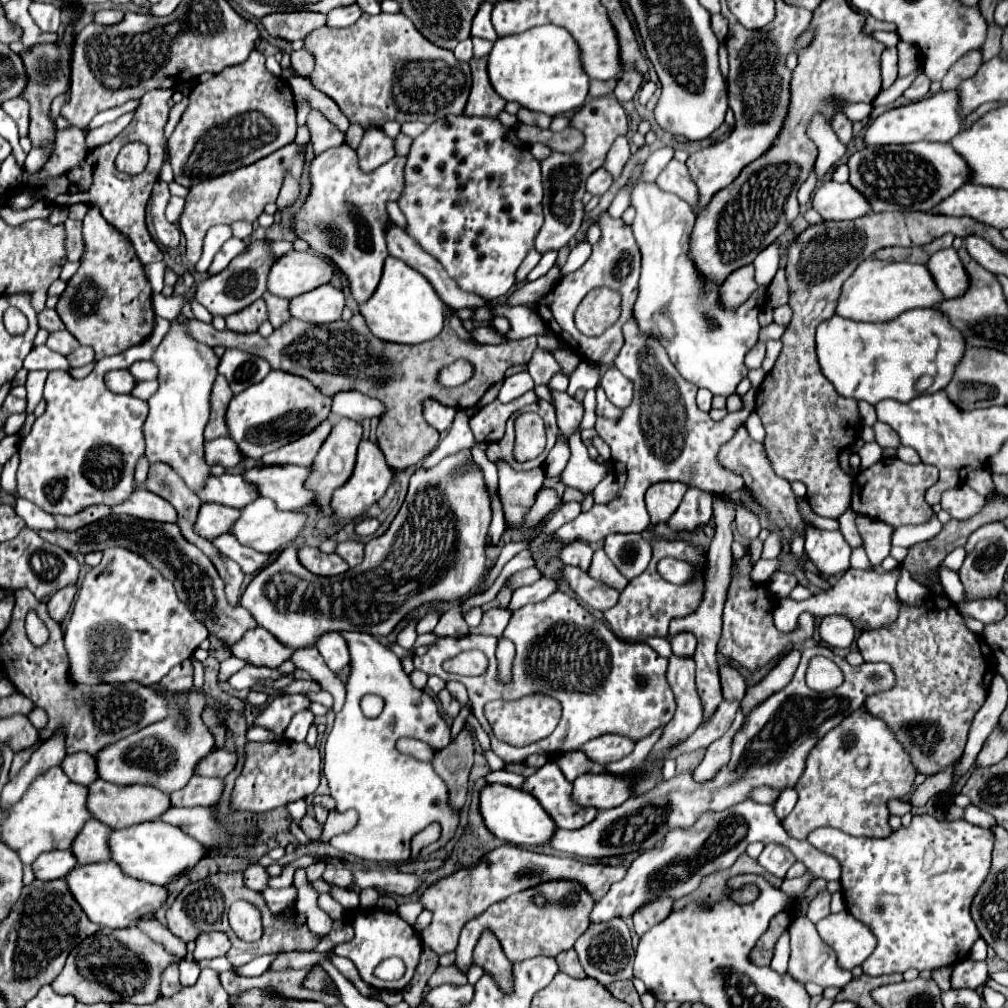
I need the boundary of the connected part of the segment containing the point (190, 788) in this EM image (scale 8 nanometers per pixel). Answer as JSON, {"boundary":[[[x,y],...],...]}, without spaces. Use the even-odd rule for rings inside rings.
{"boundary":[[[191,777],[191,781],[181,789],[171,793],[173,807],[197,807],[219,803],[225,789],[225,781],[217,777]]]}

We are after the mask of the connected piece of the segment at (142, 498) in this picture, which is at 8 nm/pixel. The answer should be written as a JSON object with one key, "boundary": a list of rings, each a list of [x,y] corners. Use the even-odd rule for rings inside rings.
{"boundary":[[[135,489],[133,495],[113,507],[113,513],[119,513],[119,515],[133,515],[133,517],[139,517],[139,519],[147,519],[147,521],[161,521],[161,523],[177,523],[177,513],[175,513],[175,507],[161,499],[159,495],[147,491],[147,489]]]}

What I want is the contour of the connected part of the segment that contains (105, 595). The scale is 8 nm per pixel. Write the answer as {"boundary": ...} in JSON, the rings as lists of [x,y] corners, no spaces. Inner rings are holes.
{"boundary":[[[113,547],[103,551],[101,563],[85,575],[73,613],[65,627],[71,679],[87,685],[95,685],[97,681],[139,681],[143,685],[157,685],[171,667],[189,659],[207,635],[207,627],[179,601],[171,581],[143,561],[143,557],[121,547]],[[101,627],[115,627],[121,633],[123,651],[109,667],[105,667],[101,659]]]}

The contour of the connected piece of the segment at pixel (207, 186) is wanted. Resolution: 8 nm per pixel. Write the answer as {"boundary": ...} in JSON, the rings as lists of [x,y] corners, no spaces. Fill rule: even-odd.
{"boundary":[[[289,143],[283,149],[271,153],[271,157],[263,157],[263,161],[257,161],[253,165],[247,165],[243,169],[235,169],[231,173],[225,173],[215,179],[207,179],[203,183],[197,183],[189,189],[189,195],[185,197],[185,211],[181,215],[179,227],[187,239],[187,251],[185,259],[189,265],[197,265],[203,251],[203,237],[209,227],[213,225],[233,225],[235,221],[249,221],[253,223],[265,209],[267,203],[275,203],[283,179],[289,173],[295,181],[301,181],[305,167],[305,149],[301,149],[297,143]]]}

